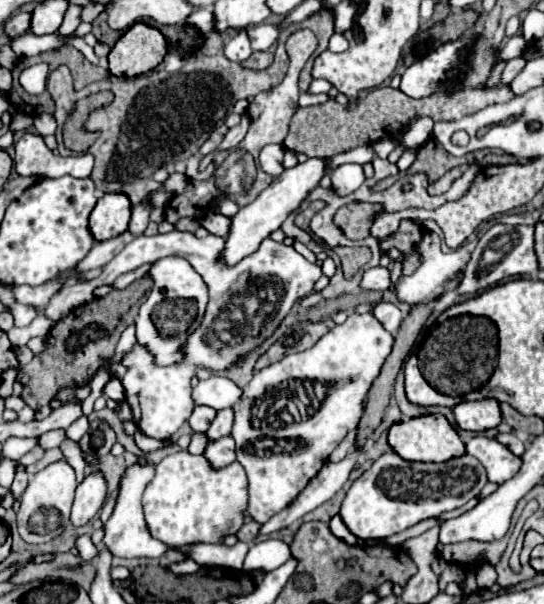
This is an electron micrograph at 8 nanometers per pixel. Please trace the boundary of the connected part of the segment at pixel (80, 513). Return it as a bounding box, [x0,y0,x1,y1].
[71,470,107,526]

